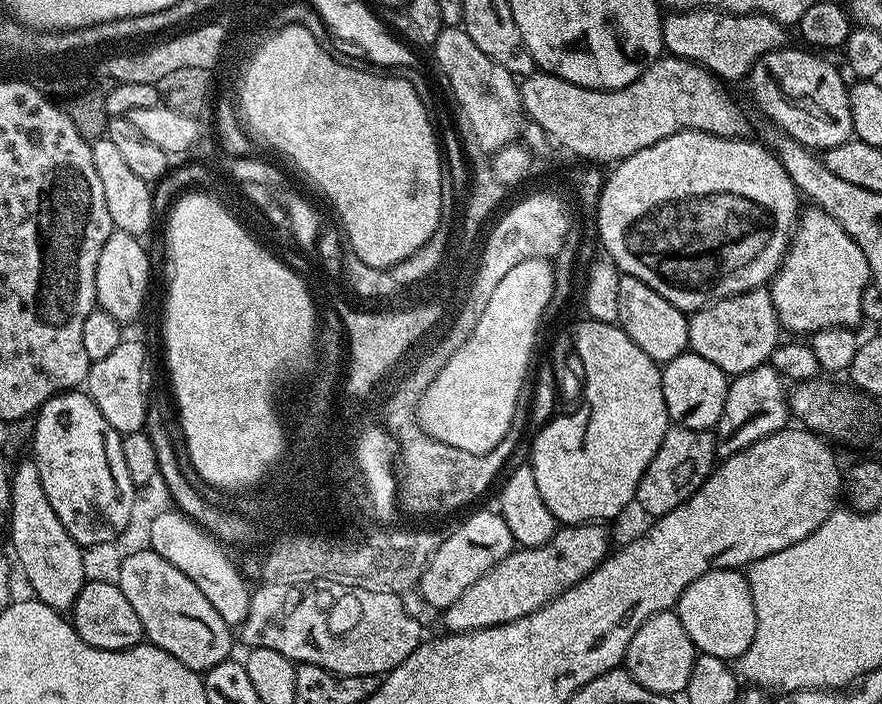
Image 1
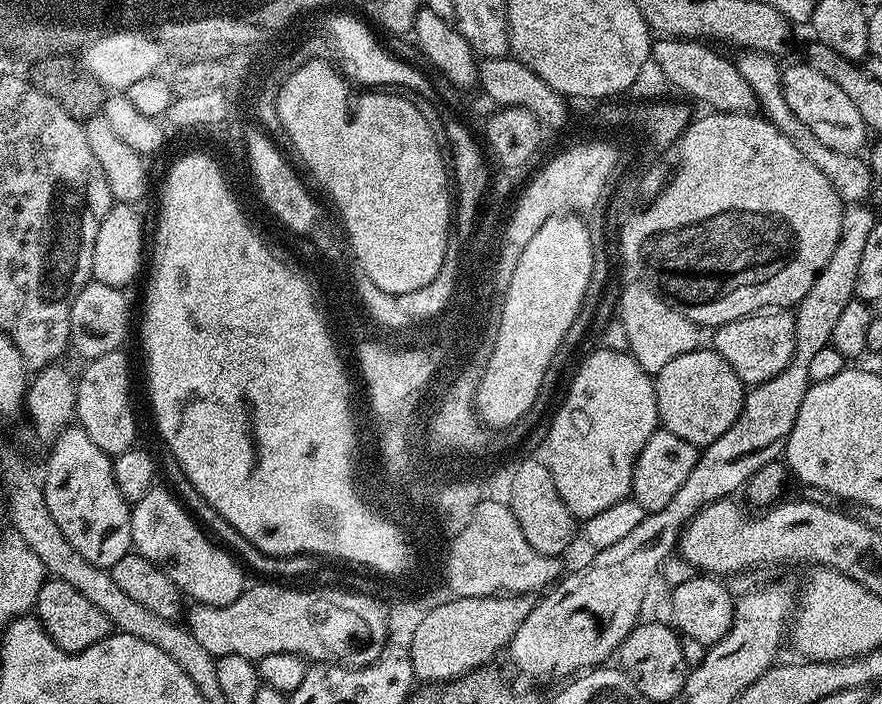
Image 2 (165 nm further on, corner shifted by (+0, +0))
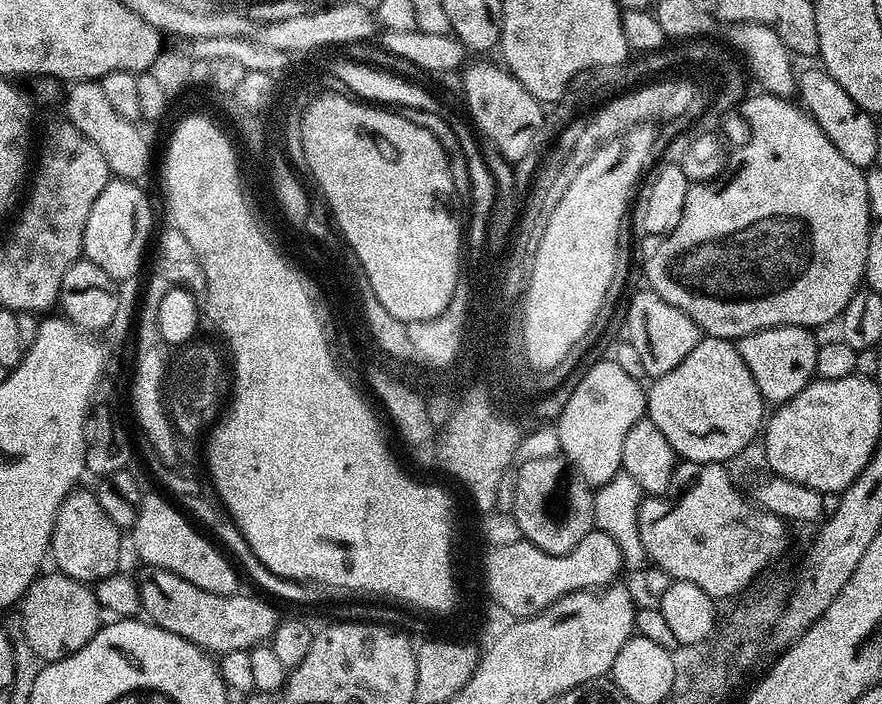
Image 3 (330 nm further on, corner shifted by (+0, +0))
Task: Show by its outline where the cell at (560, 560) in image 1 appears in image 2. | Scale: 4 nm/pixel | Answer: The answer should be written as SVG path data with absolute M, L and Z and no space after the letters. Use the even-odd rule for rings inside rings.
M528 594L458 596L456 601L435 607L418 624L408 648L417 681L457 680L468 672L491 665L496 652L503 653L514 634L518 634L518 626L526 622L526 614L530 614L534 603L530 597Z

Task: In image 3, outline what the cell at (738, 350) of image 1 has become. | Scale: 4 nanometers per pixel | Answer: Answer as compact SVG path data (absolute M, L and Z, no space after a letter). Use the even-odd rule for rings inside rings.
M778 326L758 330L754 334L746 334L735 341L738 354L742 354L742 362L754 374L754 382L758 382L758 390L764 395L769 405L785 404L790 398L811 384L816 376L816 350L818 340L807 328L798 326Z

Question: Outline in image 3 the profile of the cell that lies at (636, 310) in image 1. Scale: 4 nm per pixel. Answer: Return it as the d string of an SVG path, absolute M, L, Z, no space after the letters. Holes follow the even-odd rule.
M637 290L632 293L630 314L626 325L627 343L638 349L642 358L642 366L646 366L646 377L655 378L662 374L670 374L694 346L702 338L700 328L678 306L670 306L657 292L651 290Z

